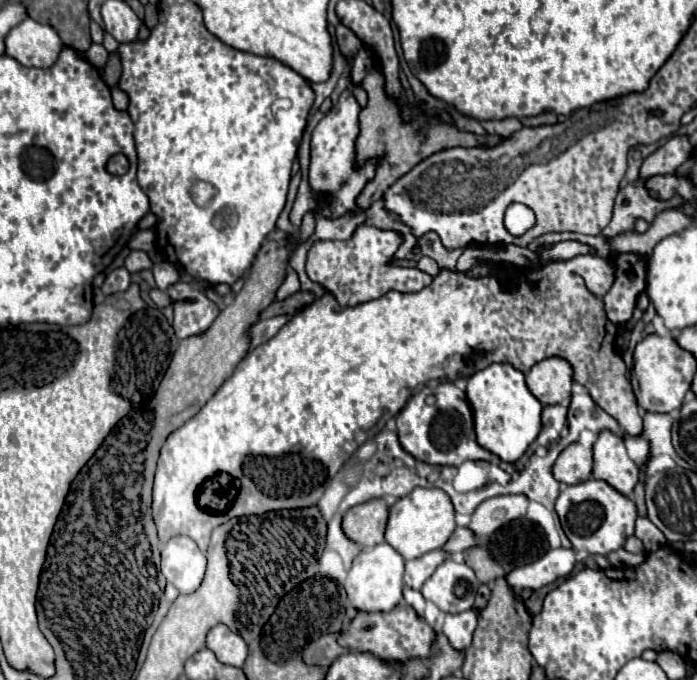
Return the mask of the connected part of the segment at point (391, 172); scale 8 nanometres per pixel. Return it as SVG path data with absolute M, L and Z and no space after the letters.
M371 69L365 75L365 79L361 81L361 87L367 91L369 101L367 101L367 107L363 107L359 113L359 135L355 141L355 163L357 163L357 167L361 167L367 161L375 159L377 169L375 169L375 177L371 181L367 181L367 185L359 193L359 197L355 201L357 209L351 211L351 215L367 211L373 201L381 199L383 191L387 187L391 187L391 183L395 183L395 179L405 175L411 167L415 167L415 163L423 161L425 157L429 157L435 151L451 149L451 147L495 147L505 139L501 135L471 135L471 133L459 133L459 131L449 133L451 123L449 123L447 113L441 115L441 119L433 119L429 115L427 117L415 115L413 123L403 123L399 117L397 103L393 99L387 99L387 93L383 91L385 79L379 69Z

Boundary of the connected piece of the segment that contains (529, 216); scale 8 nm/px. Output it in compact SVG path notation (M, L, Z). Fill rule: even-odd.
M511 203L505 211L505 229L513 237L521 237L535 227L535 213L523 203Z

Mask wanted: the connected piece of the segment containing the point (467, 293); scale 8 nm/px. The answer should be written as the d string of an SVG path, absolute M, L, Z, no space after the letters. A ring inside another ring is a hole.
M551 263L551 265L541 265L539 269L523 269L515 273L515 281L511 283L511 289L503 289L499 279L495 277L467 277L465 273L459 271L447 271L441 269L441 273L431 281L429 287L423 287L417 293L399 293L399 291L389 291L387 295L373 299L369 303L363 303L359 307L341 307L335 297L331 293L325 293L321 299L317 299L315 303L303 307L301 311L297 311L291 321L287 321L279 333L275 337L271 337L267 343L255 347L253 351L249 351L237 365L235 373L219 387L219 391L203 405L203 409L191 417L187 423L183 423L179 429L175 429L165 445L161 447L161 455L157 461L157 473L155 473L155 487L153 487L153 521L157 525L157 533L159 533L159 543L165 545L171 537L177 535L187 535L191 537L201 551L207 551L209 545L209 537L211 531L223 523L227 523L227 519L233 517L241 517L241 515L261 515L267 511L277 511L277 509L291 509L291 507L309 507L309 505L317 505L321 495L325 493L325 489L329 487L331 479L339 473L339 469L343 467L345 461L349 461L349 457L375 433L381 431L381 427L395 417L403 407L407 397L411 395L413 387L417 387L419 383L427 383L439 377L449 377L451 381L459 379L459 377L471 377L475 371L491 365L491 363L511 363L513 367L519 367L519 371L527 373L535 363L547 359L547 357L563 357L571 363L573 367L573 379L583 383L589 389L589 395L595 399L595 403L599 403L599 407L603 407L619 425L621 429L627 433L627 437L631 439L639 439L643 433L643 417L641 417L641 407L637 405L635 393L631 383L625 377L625 363L615 347L615 339L617 339L617 331L619 327L613 325L605 311L603 311L603 299L595 297L587 287L585 281L577 275L577 273L569 273L569 265L567 263ZM521 287L525 287L525 295L521 295Z

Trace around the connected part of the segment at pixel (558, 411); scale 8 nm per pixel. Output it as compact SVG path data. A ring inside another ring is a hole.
M545 405L543 407L543 429L541 429L541 437L535 441L537 445L547 447L549 443L553 443L555 439L559 439L561 429L567 426L568 407L563 405Z

